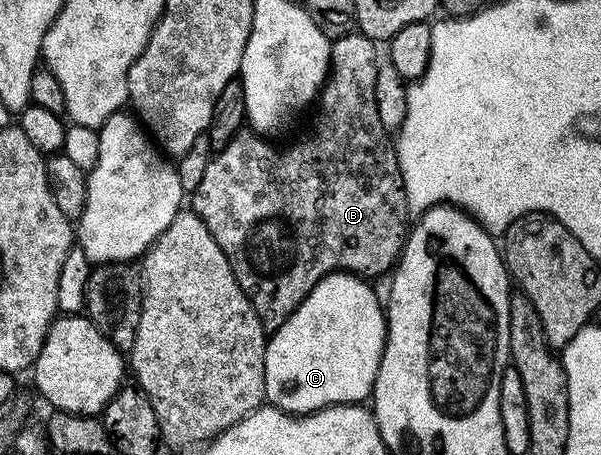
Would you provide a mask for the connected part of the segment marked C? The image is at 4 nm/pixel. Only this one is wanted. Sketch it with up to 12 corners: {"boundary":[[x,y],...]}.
{"boundary":[[327,274],[265,356],[264,397],[308,414],[374,393],[387,326]]}

